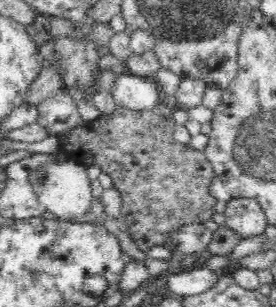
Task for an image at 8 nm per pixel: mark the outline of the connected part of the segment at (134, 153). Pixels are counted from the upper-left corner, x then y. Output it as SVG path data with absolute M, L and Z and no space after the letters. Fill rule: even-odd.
M160 103L149 111L135 111L125 106L116 106L109 114L101 114L96 120L82 121L59 137L58 152L68 161L82 165L98 166L102 172L112 176L113 187L122 197L121 219L127 224L128 231L140 251L147 252L152 247L163 245L171 251L180 270L190 272L194 268L204 268L206 252L184 253L178 249L172 236L190 224L200 224L213 219L212 206L217 200L209 193L213 182L214 169L205 151L192 149L191 145L180 144L174 140L173 112Z

